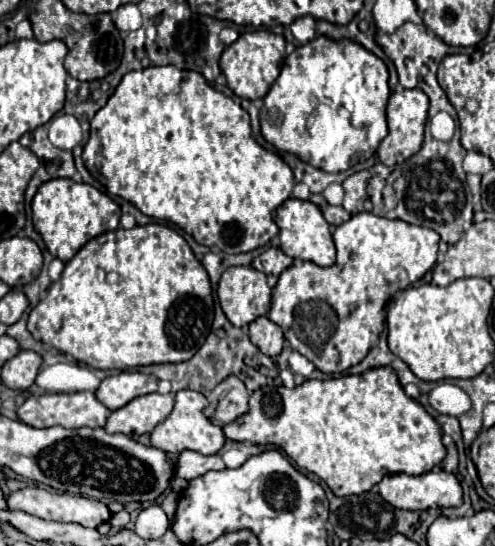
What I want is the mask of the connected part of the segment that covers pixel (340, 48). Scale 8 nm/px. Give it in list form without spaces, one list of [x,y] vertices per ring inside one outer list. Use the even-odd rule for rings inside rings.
[[[317,36],[317,40],[311,40],[307,42],[305,46],[299,46],[295,48],[283,62],[283,68],[281,68],[281,74],[279,78],[273,82],[271,90],[267,92],[265,96],[265,106],[261,108],[261,134],[263,138],[273,144],[277,150],[285,150],[285,152],[291,152],[291,154],[297,154],[303,162],[309,162],[311,166],[319,168],[319,170],[325,170],[325,172],[341,172],[341,170],[347,170],[351,166],[351,156],[357,154],[361,158],[369,158],[375,154],[375,150],[378,149],[379,144],[385,136],[387,136],[387,118],[385,118],[385,106],[387,106],[387,100],[389,100],[389,74],[387,74],[387,66],[381,58],[377,58],[375,54],[371,54],[369,50],[365,50],[361,44],[355,44],[355,42],[349,42],[349,40],[341,40],[341,42],[335,42],[335,40],[327,40],[325,36]]]

